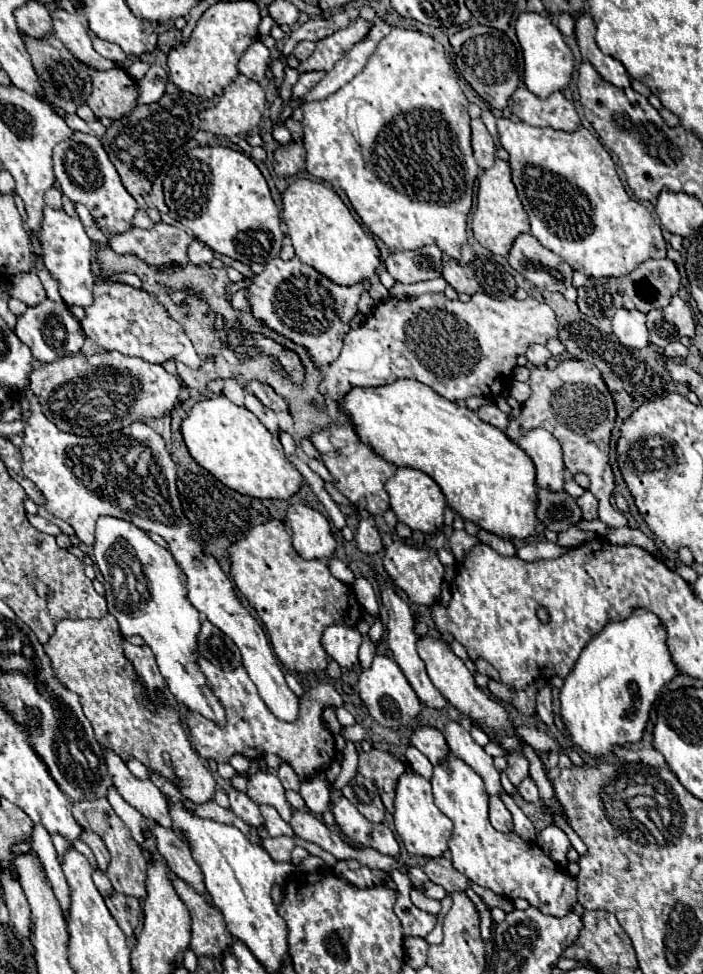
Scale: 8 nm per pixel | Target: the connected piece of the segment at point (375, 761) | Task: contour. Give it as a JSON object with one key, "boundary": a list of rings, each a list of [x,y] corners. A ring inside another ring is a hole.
{"boundary":[[[372,748],[368,752],[362,750],[358,754],[358,774],[362,774],[364,778],[368,778],[376,784],[380,798],[390,814],[394,812],[396,782],[404,770],[406,770],[406,766],[398,758],[394,758],[392,754],[384,752],[384,750]]]}

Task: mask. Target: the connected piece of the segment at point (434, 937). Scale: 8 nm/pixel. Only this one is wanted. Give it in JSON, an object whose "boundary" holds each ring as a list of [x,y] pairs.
{"boundary":[[[442,906],[442,910],[440,910],[438,916],[436,916],[436,926],[434,926],[434,930],[426,936],[426,942],[428,942],[428,944],[440,944],[440,942],[442,942],[442,922],[444,922],[446,912],[448,912],[448,906]]]}

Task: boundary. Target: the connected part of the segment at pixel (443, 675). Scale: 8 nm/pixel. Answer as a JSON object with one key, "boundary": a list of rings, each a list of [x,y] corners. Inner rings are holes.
{"boundary":[[[416,622],[416,634],[418,634],[418,654],[422,656],[422,660],[426,662],[426,670],[428,670],[428,676],[430,680],[434,682],[434,686],[442,692],[442,696],[452,704],[456,706],[462,714],[466,714],[478,728],[482,728],[490,742],[496,742],[500,748],[504,748],[506,752],[518,752],[522,754],[528,762],[530,762],[530,772],[528,776],[534,780],[534,784],[538,786],[538,792],[540,792],[540,800],[542,800],[542,812],[548,814],[548,816],[556,816],[556,814],[562,814],[564,816],[564,808],[562,804],[556,800],[556,794],[554,794],[554,786],[552,782],[548,780],[546,776],[546,768],[544,768],[544,762],[540,758],[540,754],[528,746],[520,736],[514,736],[512,734],[512,722],[508,718],[508,712],[504,706],[500,706],[492,696],[488,696],[479,686],[474,684],[474,676],[468,672],[468,668],[464,666],[464,662],[450,650],[450,646],[446,642],[440,642],[440,640],[434,640],[428,636],[428,628],[424,622]]]}

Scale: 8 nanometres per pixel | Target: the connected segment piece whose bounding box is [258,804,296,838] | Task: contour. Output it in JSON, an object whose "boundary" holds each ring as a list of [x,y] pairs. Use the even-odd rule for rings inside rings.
{"boundary":[[[262,804],[262,806],[260,806],[260,814],[262,814],[264,820],[266,820],[264,828],[258,830],[260,836],[264,836],[264,838],[274,838],[274,836],[296,836],[294,830],[280,818],[280,814],[278,814],[274,808]]]}

